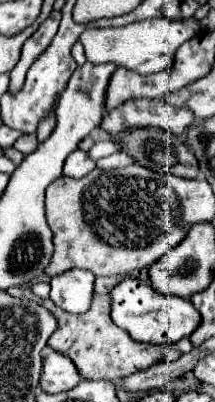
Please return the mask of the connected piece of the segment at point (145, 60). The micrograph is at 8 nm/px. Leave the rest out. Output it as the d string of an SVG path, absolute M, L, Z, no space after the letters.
M151 18L143 22L135 22L123 28L105 28L105 30L85 30L79 42L85 46L87 60L93 64L101 62L115 62L139 74L155 74L163 68L173 64L175 50L189 40L193 34L199 32L197 18L181 18L181 20L167 20L167 18Z

